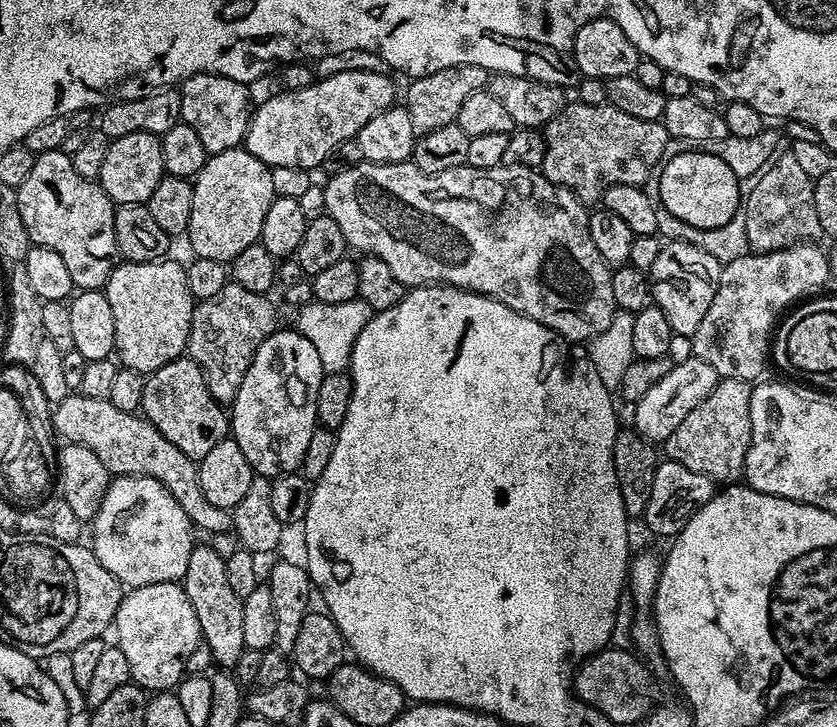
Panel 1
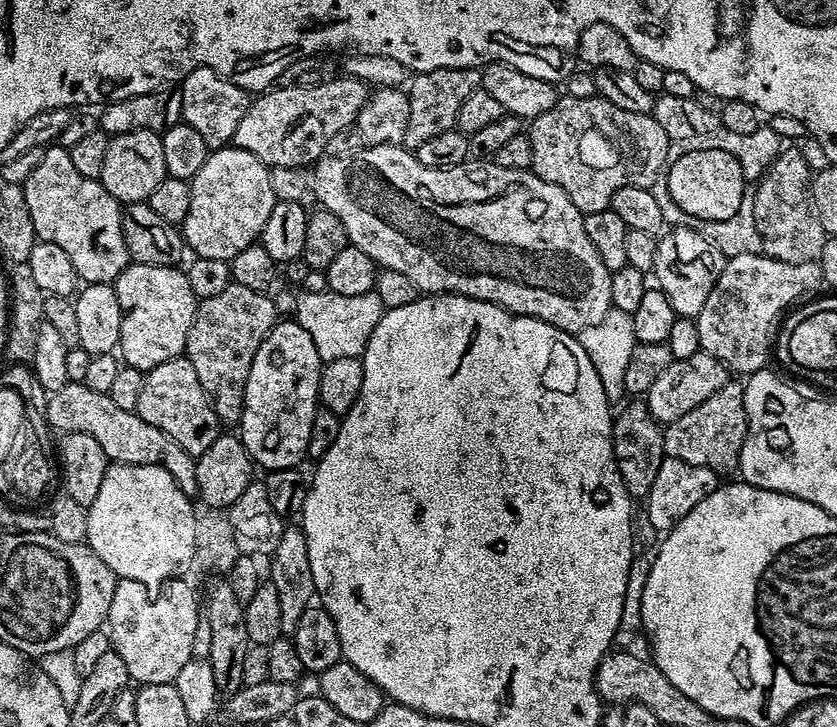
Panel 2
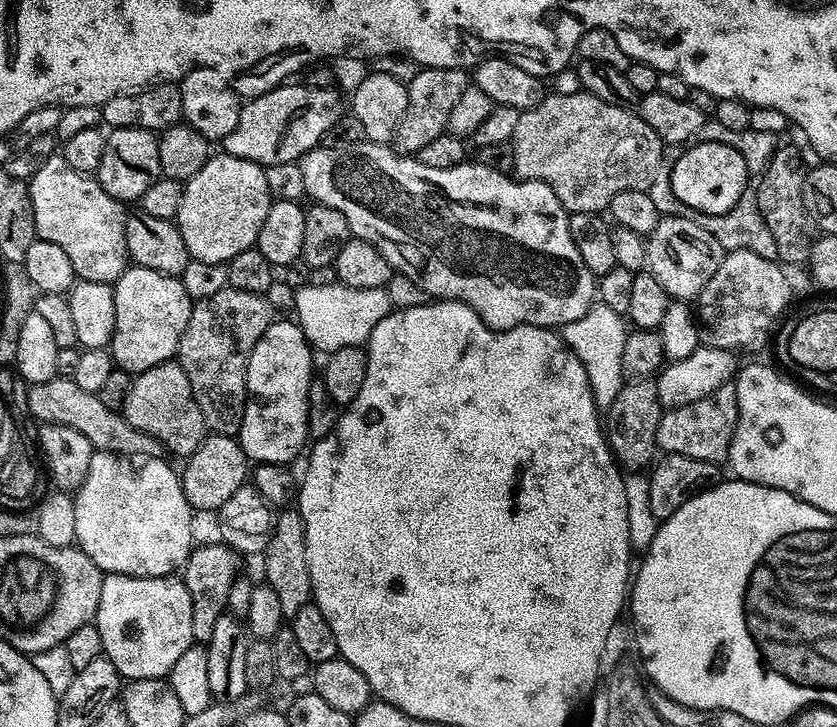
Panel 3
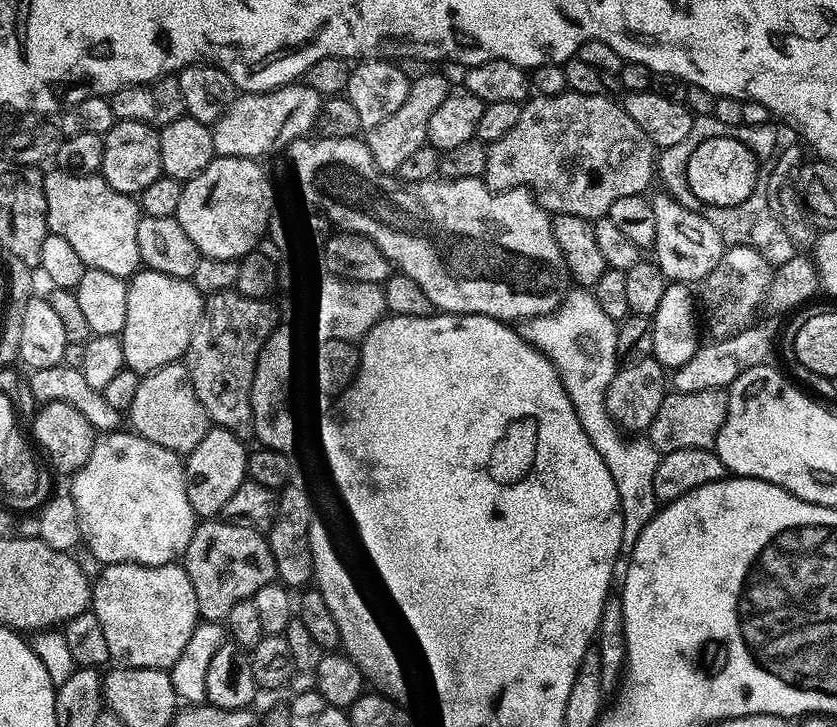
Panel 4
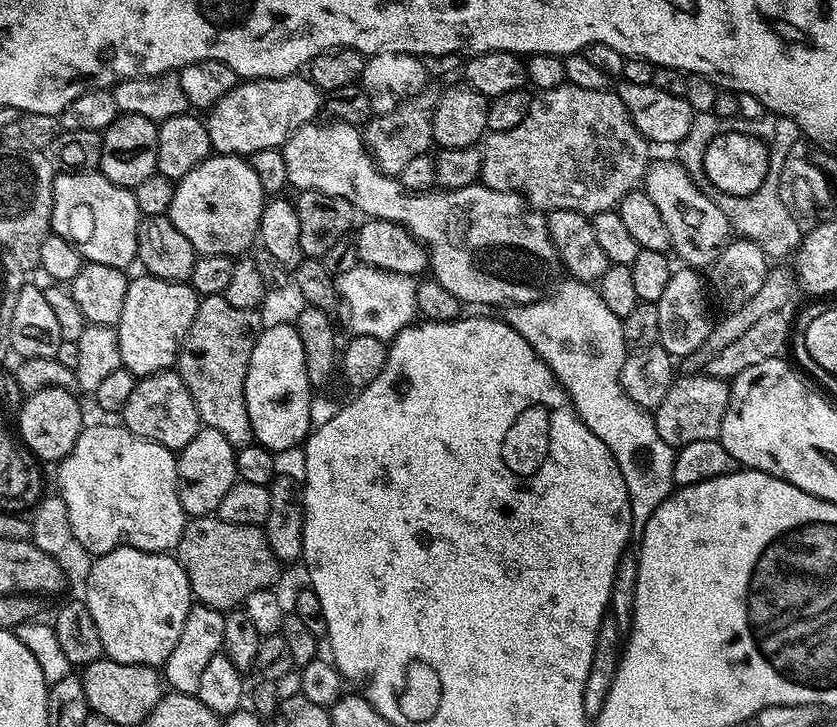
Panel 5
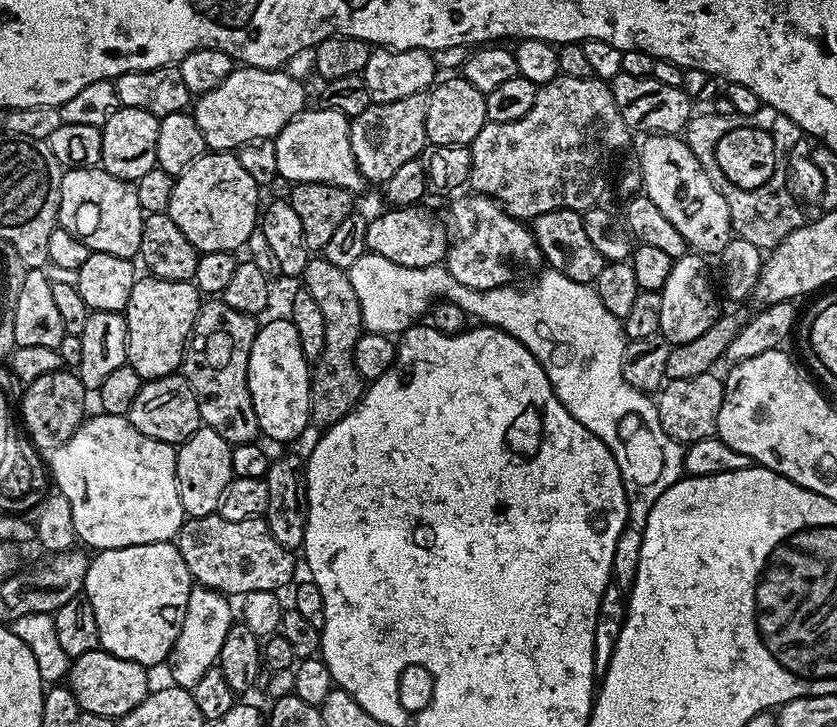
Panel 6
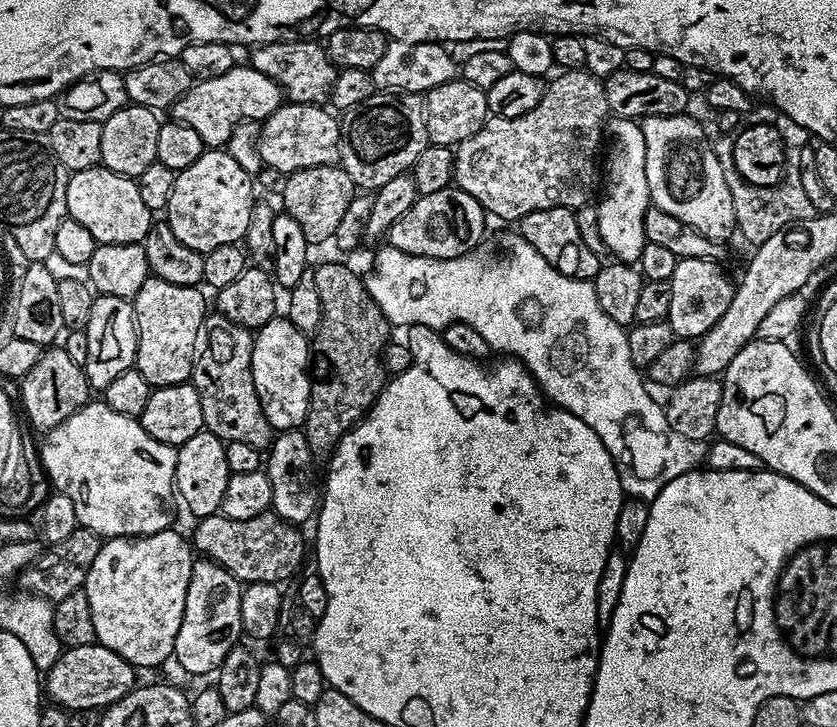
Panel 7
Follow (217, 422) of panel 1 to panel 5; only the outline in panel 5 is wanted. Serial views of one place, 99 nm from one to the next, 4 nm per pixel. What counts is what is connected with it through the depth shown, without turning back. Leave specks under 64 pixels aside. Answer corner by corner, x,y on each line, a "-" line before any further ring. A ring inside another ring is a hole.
165,370
155,372
152,376
139,377
124,407
122,423
134,434
173,450
184,448
186,442
190,442
190,438
194,438
194,434
198,434
202,426
198,406
186,382
176,370

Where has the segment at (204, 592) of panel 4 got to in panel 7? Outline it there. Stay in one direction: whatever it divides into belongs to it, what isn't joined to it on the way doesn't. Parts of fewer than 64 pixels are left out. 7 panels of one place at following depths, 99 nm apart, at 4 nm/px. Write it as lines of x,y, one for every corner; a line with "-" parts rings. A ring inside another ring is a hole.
271,510
258,514
258,518
245,520
225,520
214,515
198,520
190,543
201,557
230,570
230,574
234,574
234,578
244,584
280,584
301,571
299,568
304,560
304,544
300,541
300,532
297,525
287,524

